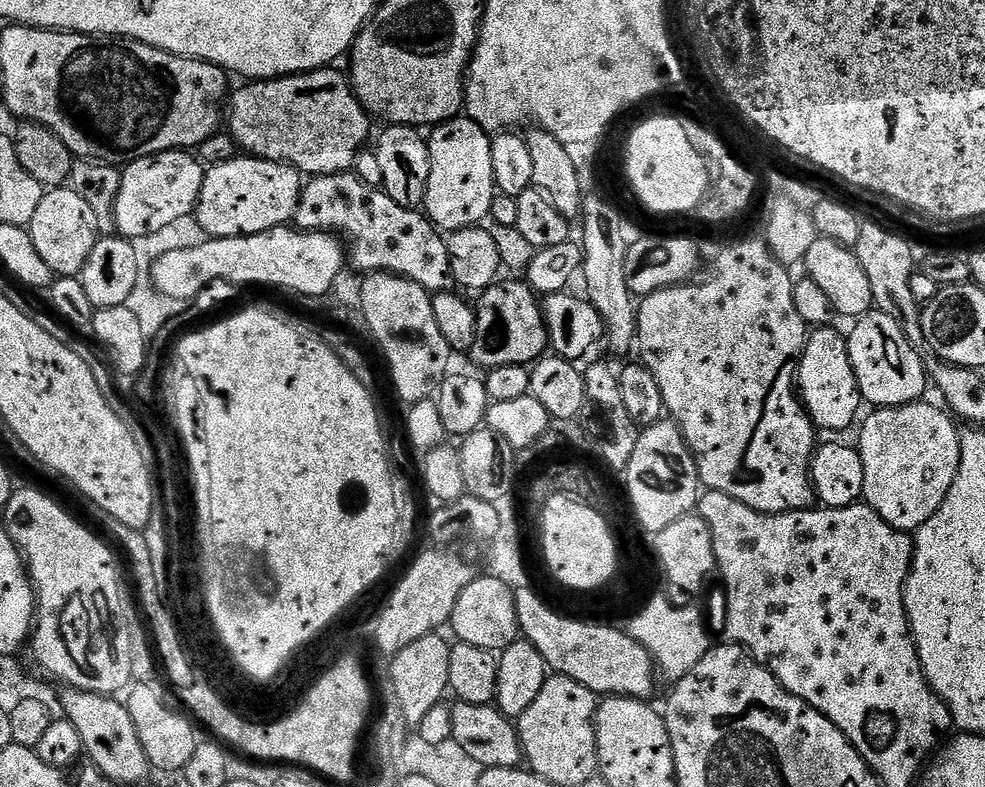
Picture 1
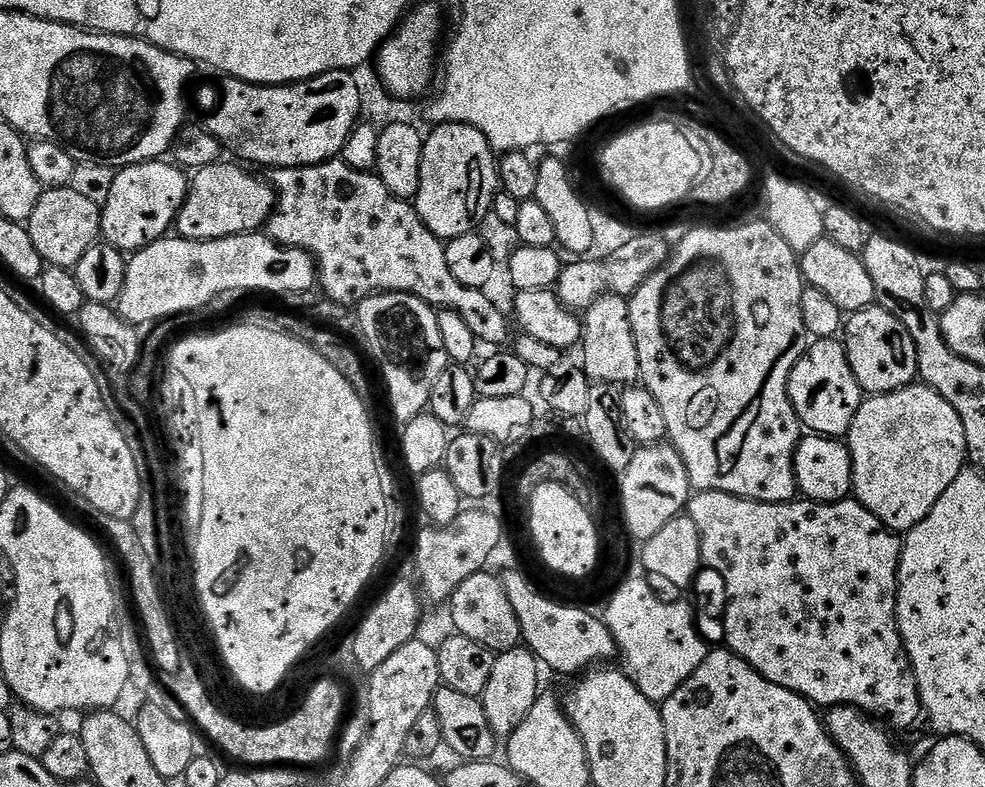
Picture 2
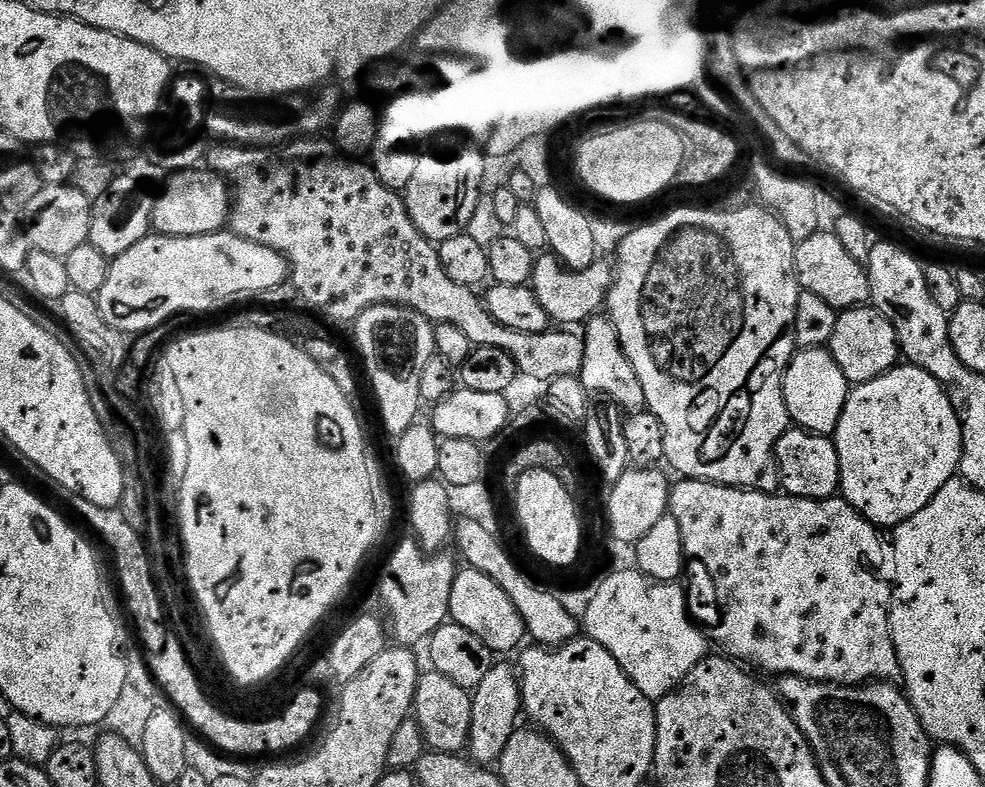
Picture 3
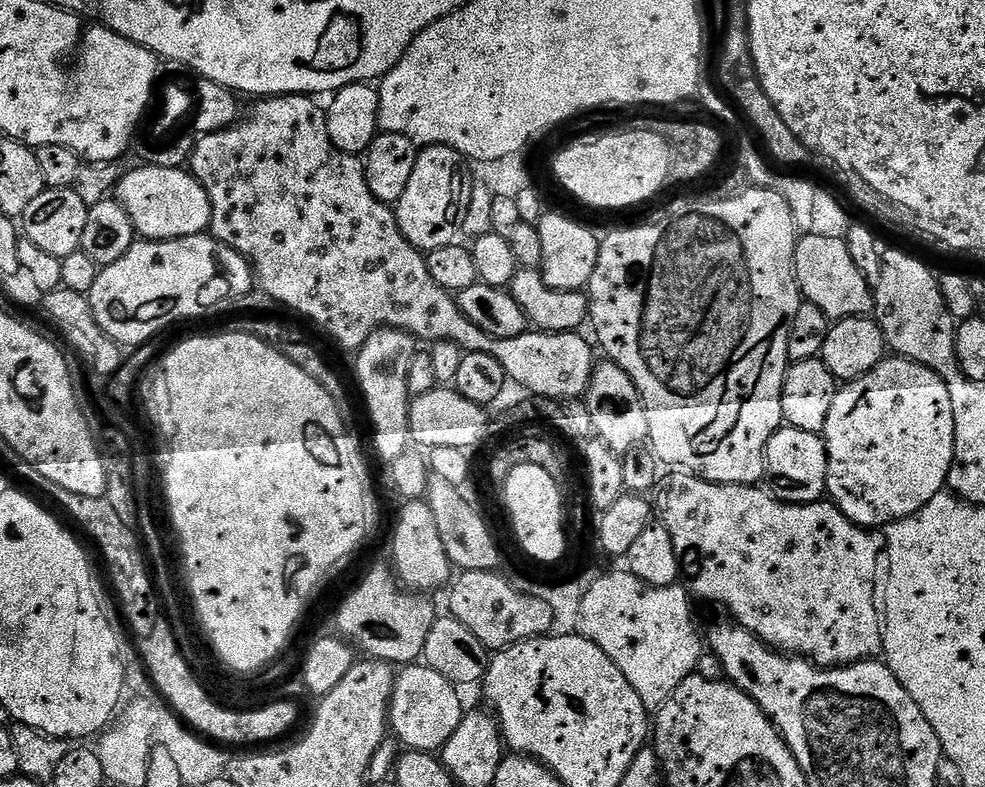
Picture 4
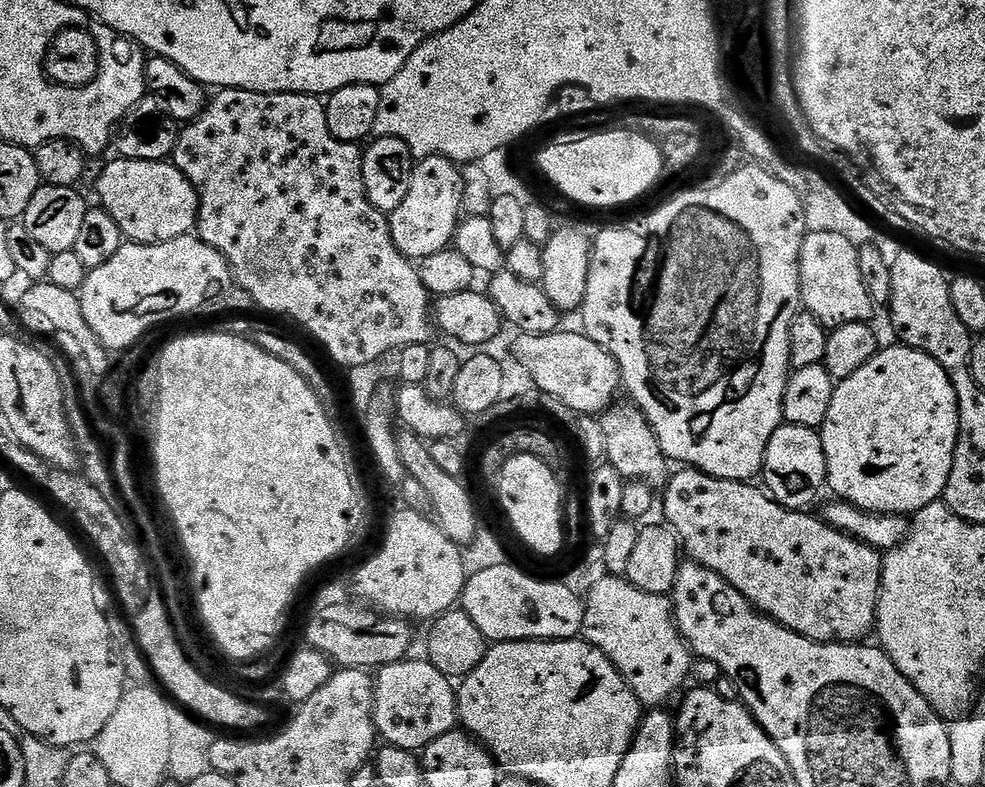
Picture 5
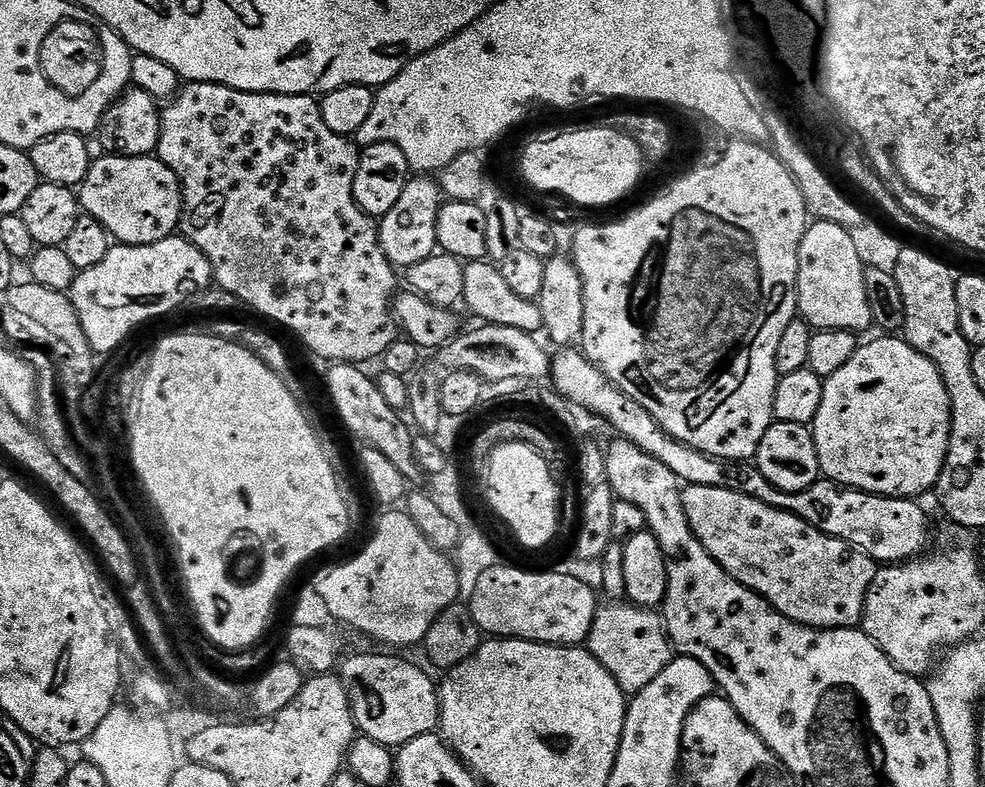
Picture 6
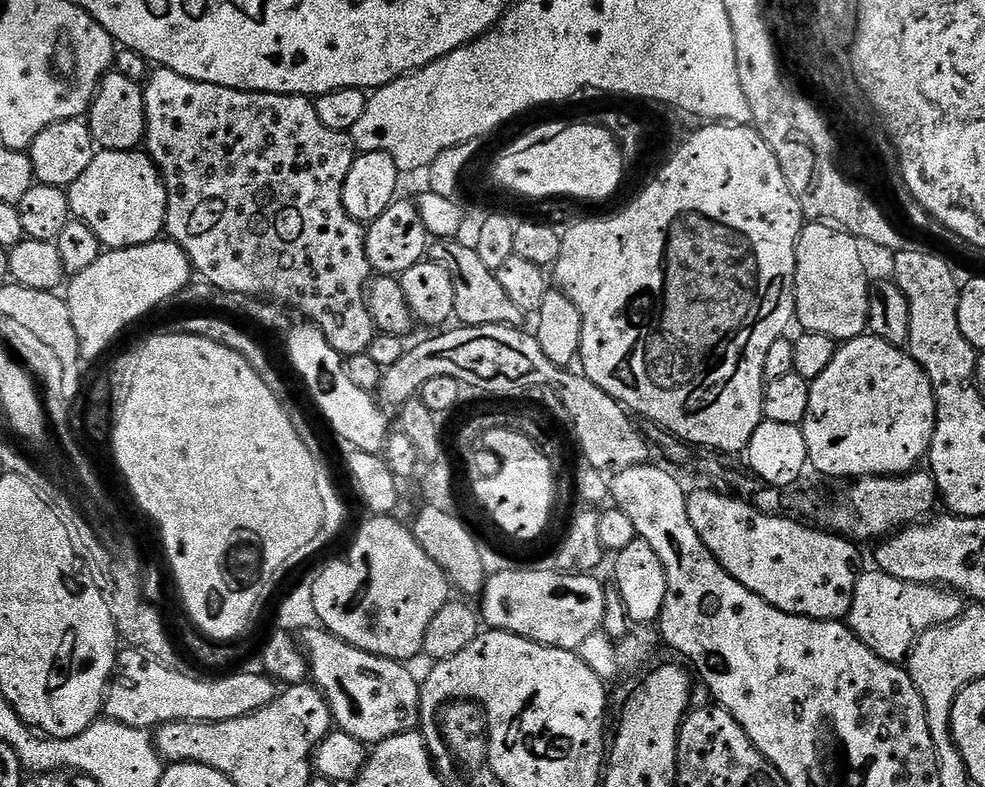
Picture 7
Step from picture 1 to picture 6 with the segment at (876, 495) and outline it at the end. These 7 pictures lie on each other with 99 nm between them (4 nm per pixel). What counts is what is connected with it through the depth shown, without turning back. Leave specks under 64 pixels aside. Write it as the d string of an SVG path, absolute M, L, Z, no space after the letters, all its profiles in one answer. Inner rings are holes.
M892 334L879 338L869 344L861 343L854 358L824 381L822 406L818 406L818 414L810 425L820 470L827 479L846 488L895 496L897 500L920 498L923 492L931 493L935 489L946 462L952 433L950 394L930 358L918 354L903 338Z

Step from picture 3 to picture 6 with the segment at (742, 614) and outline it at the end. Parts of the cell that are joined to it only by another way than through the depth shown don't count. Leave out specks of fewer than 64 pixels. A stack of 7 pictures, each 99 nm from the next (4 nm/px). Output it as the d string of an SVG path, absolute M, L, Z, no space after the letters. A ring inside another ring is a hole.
M690 484L682 491L682 506L686 510L686 522L690 522L690 530L694 530L698 542L702 542L702 546L706 546L710 558L714 558L714 562L718 562L718 566L722 566L722 570L726 570L726 574L733 576L742 586L746 586L750 591L760 595L763 600L770 602L770 606L774 606L774 610L786 614L786 618L811 628L854 628L863 621L866 594L870 590L878 571L876 561L868 557L865 552L851 548L846 542L842 542L830 534L822 534L822 530L802 522L802 518L798 518L794 514L771 508L766 506L766 502L758 502L758 498L746 498L746 494L738 494L734 490L718 490L710 486Z

